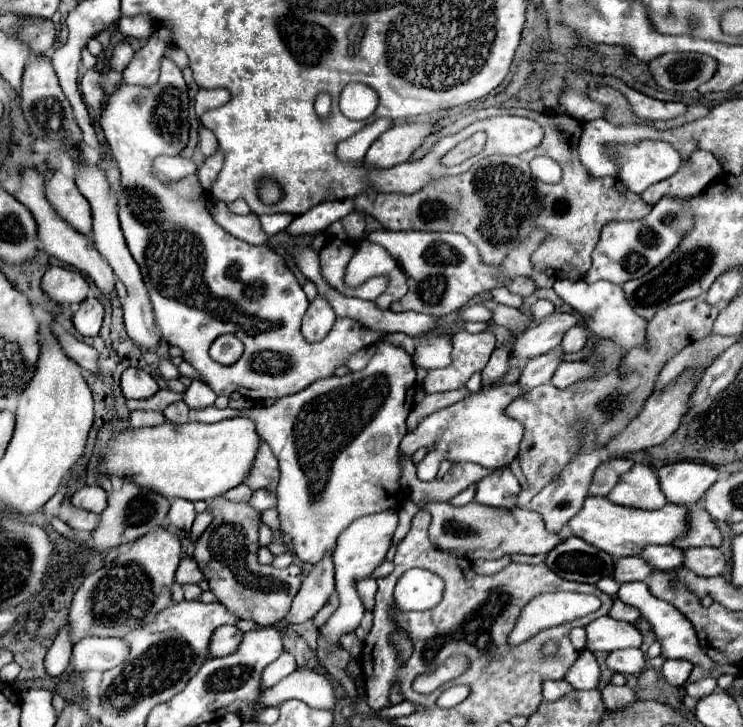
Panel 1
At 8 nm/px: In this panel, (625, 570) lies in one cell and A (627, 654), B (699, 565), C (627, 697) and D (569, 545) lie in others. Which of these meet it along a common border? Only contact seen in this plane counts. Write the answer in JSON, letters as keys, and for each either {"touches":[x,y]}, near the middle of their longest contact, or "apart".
{"A":"apart","B":"apart","C":"apart","D":{"touches":[614,567]}}

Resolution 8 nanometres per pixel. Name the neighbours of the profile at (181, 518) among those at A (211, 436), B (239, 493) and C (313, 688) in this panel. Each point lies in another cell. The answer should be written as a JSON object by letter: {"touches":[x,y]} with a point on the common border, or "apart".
{"A":{"touches":[183,499]},"B":"apart","C":"apart"}

